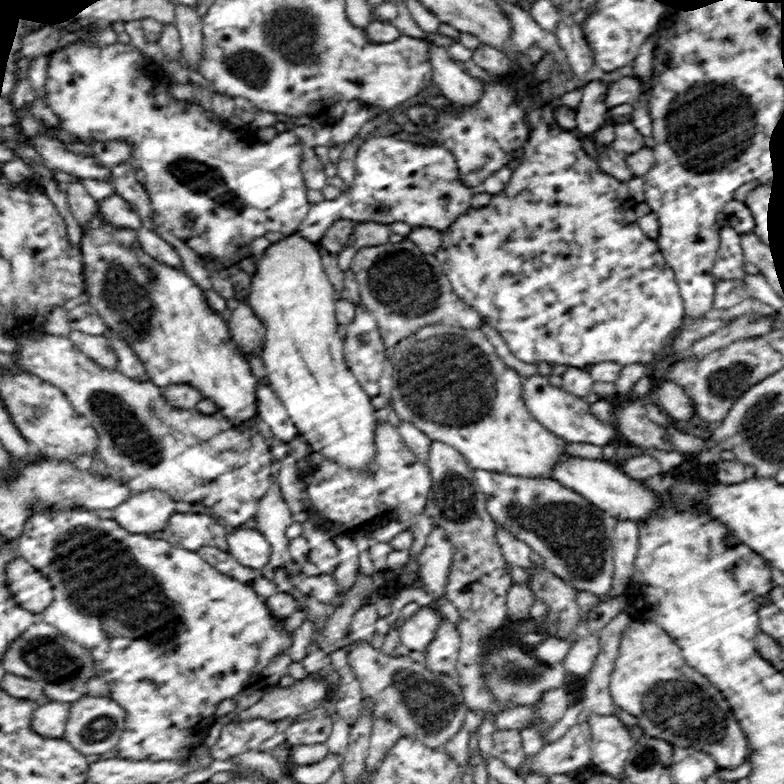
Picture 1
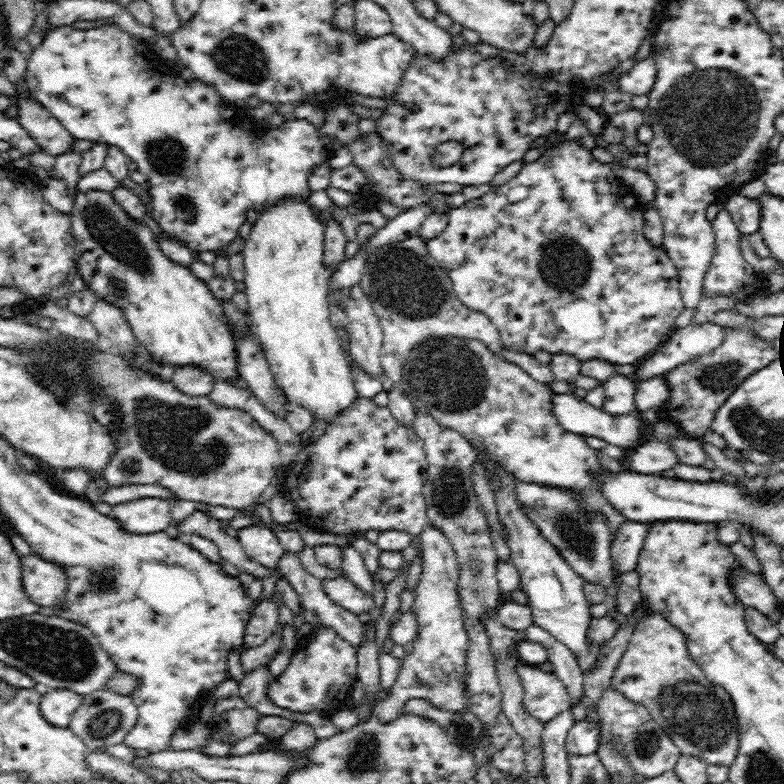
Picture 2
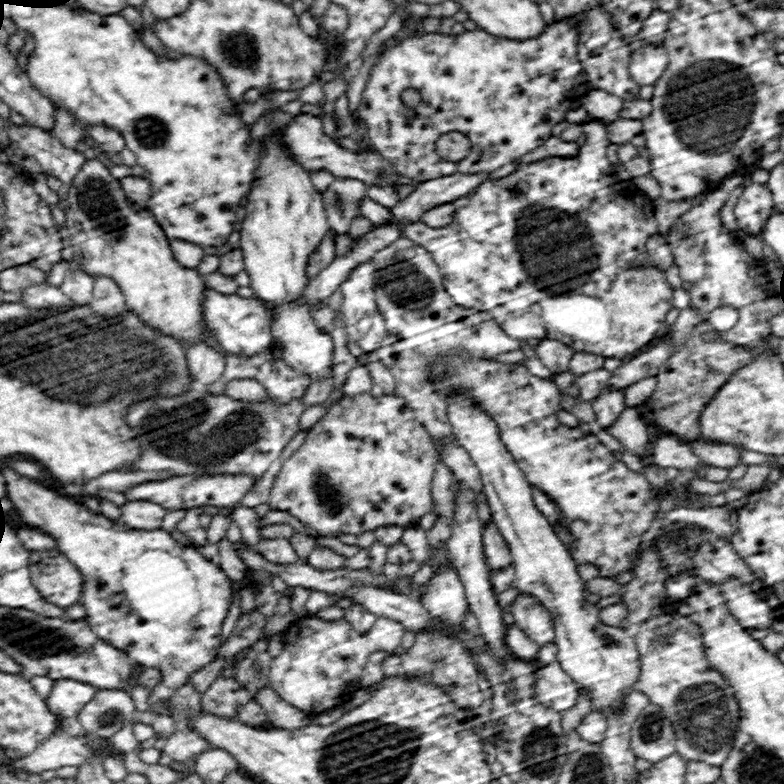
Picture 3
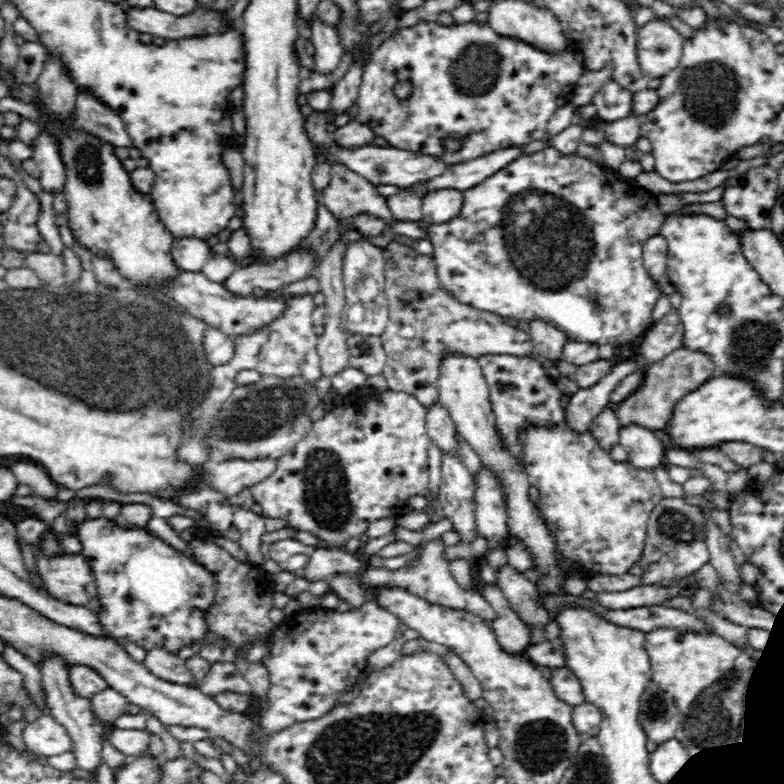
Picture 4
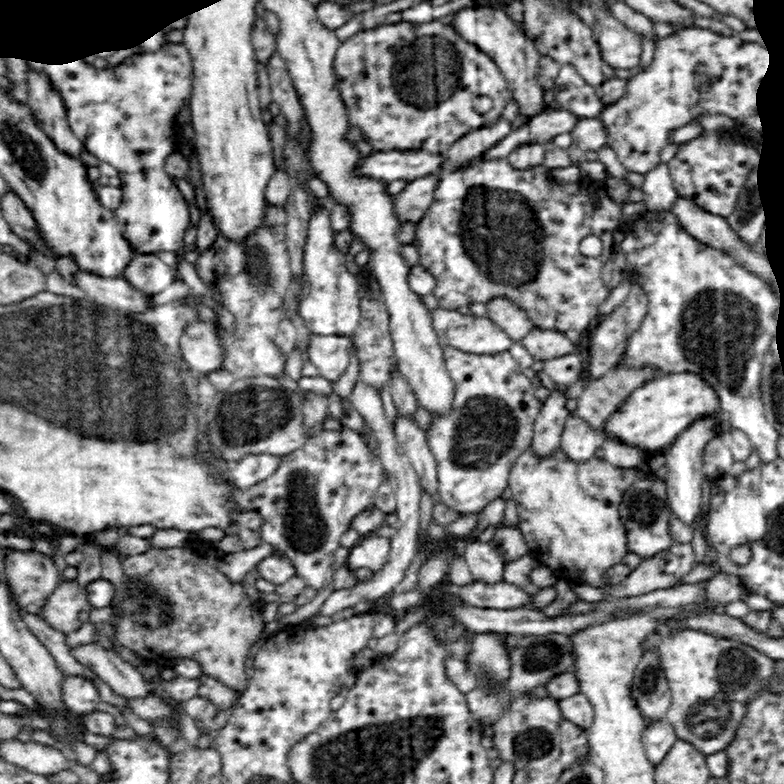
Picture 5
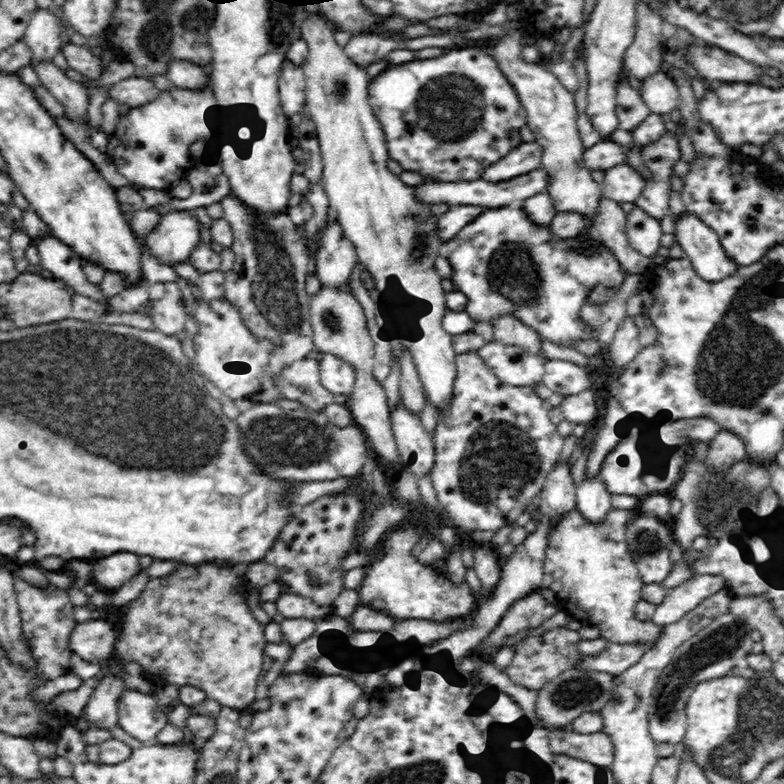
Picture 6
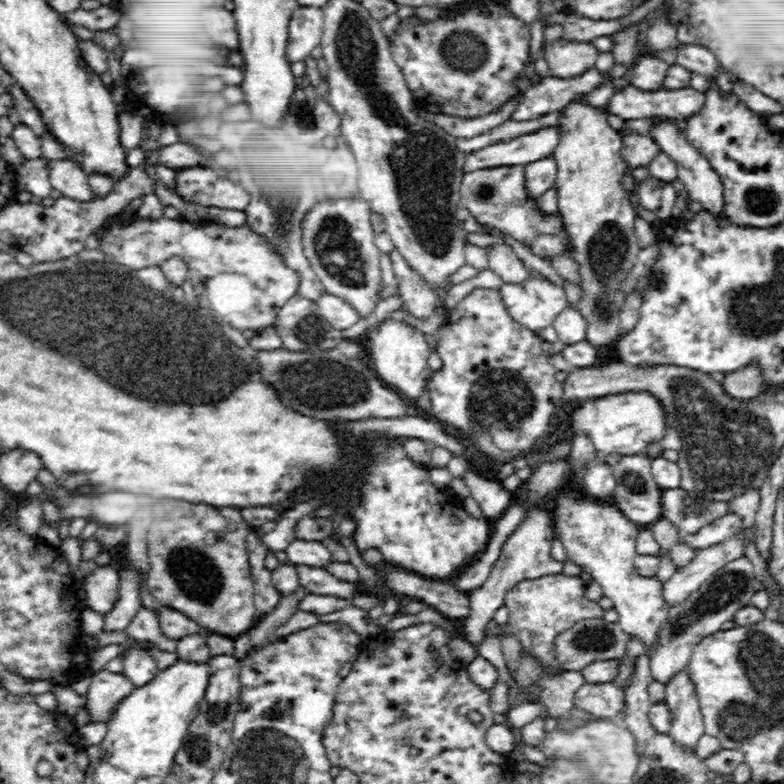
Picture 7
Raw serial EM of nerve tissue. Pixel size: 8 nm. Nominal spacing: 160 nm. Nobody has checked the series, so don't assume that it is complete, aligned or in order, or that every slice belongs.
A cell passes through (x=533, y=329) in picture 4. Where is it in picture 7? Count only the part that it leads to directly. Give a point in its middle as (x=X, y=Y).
(x=502, y=259)

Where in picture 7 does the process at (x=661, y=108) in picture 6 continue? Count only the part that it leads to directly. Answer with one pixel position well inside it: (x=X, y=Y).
(x=697, y=58)

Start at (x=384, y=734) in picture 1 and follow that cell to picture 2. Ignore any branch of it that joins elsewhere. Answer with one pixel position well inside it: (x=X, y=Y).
(x=435, y=670)

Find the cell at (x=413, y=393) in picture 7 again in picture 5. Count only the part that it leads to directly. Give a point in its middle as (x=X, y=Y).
(x=408, y=433)

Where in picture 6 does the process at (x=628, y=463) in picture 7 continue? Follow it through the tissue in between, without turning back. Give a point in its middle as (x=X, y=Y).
(x=649, y=541)

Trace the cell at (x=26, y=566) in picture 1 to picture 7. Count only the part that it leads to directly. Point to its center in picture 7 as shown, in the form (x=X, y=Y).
(x=101, y=590)

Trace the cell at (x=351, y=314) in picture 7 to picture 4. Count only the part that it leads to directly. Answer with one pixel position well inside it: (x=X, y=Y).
(x=366, y=353)

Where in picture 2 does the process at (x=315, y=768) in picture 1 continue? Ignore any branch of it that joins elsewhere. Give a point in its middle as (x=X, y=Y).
(x=266, y=770)

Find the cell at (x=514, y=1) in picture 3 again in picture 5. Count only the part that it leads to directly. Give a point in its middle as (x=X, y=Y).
(x=518, y=59)

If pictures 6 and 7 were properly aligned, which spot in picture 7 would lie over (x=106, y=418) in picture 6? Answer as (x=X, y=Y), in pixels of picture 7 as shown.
(x=113, y=359)

